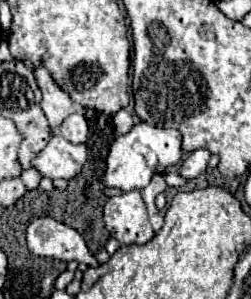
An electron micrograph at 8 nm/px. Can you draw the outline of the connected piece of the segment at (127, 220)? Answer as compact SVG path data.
M140 191L110 197L104 205L104 225L120 245L144 245L154 237Z

